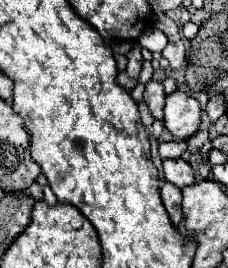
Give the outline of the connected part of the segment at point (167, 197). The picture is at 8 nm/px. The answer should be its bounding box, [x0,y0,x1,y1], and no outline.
[161,182,181,228]

